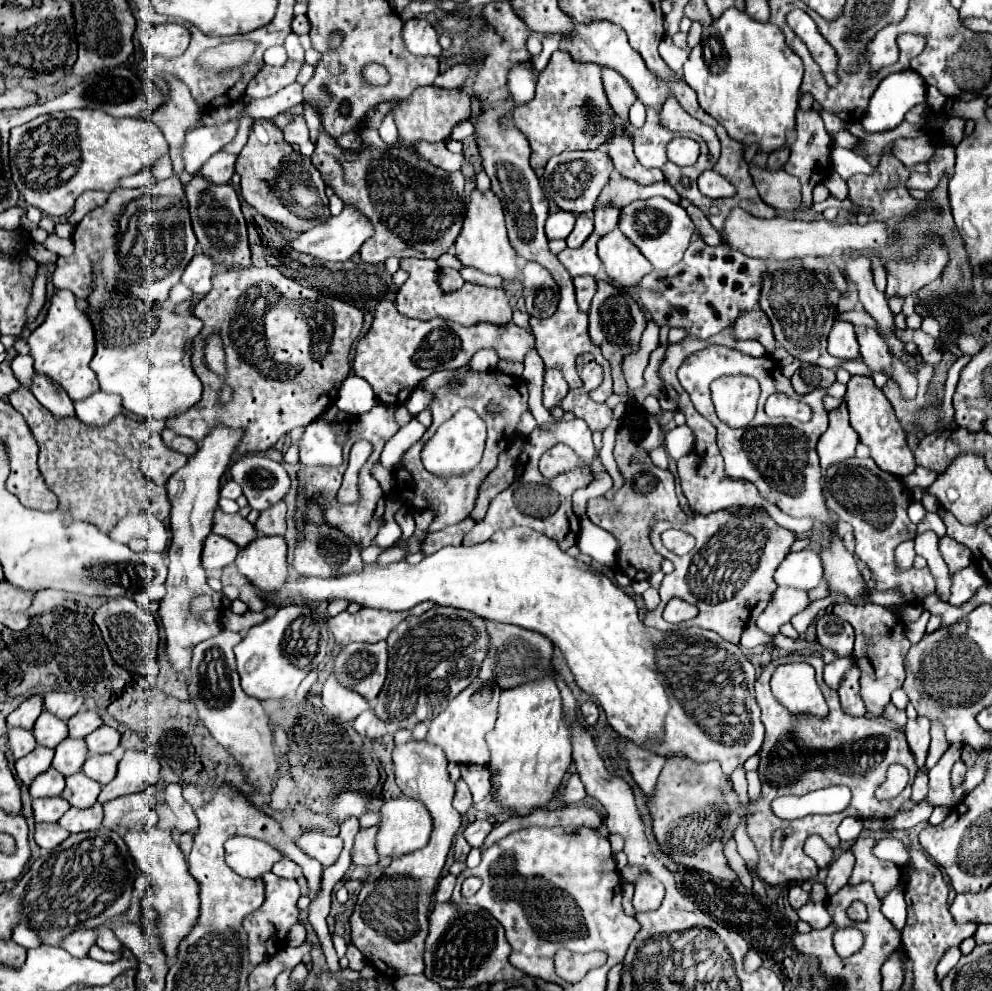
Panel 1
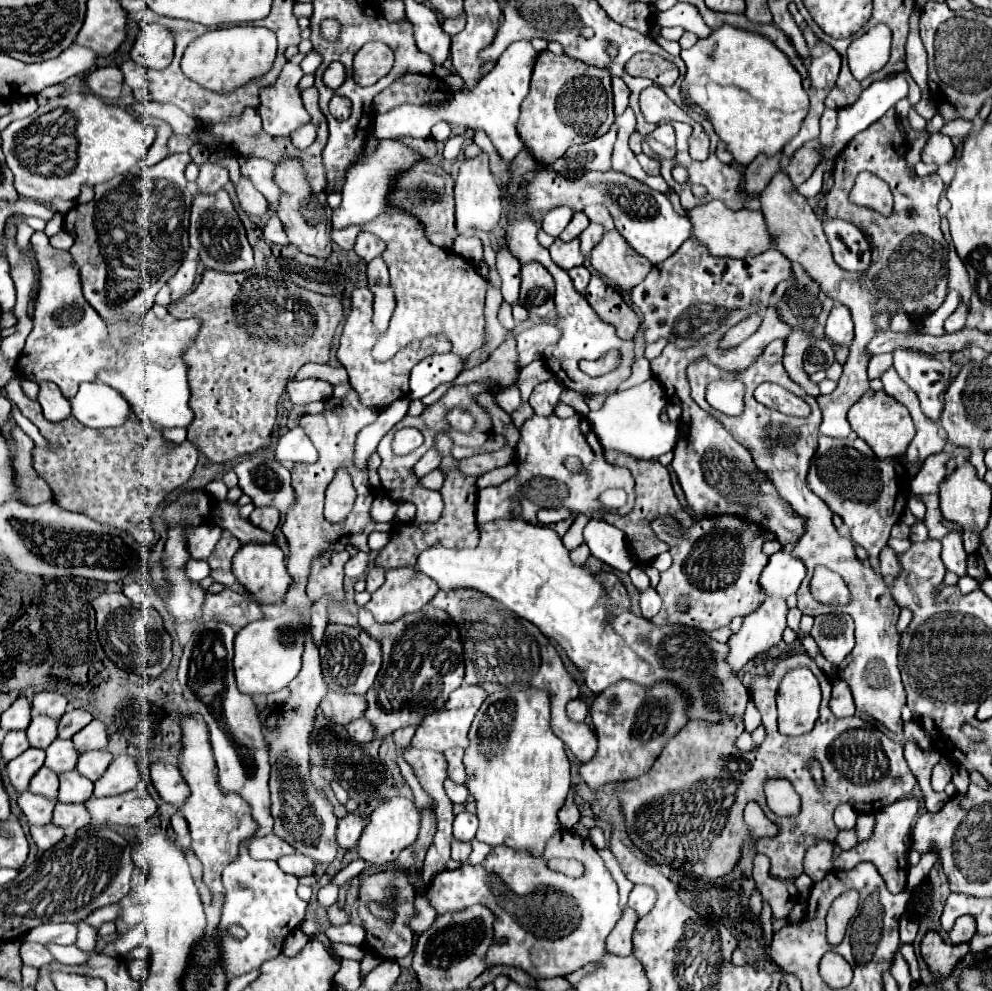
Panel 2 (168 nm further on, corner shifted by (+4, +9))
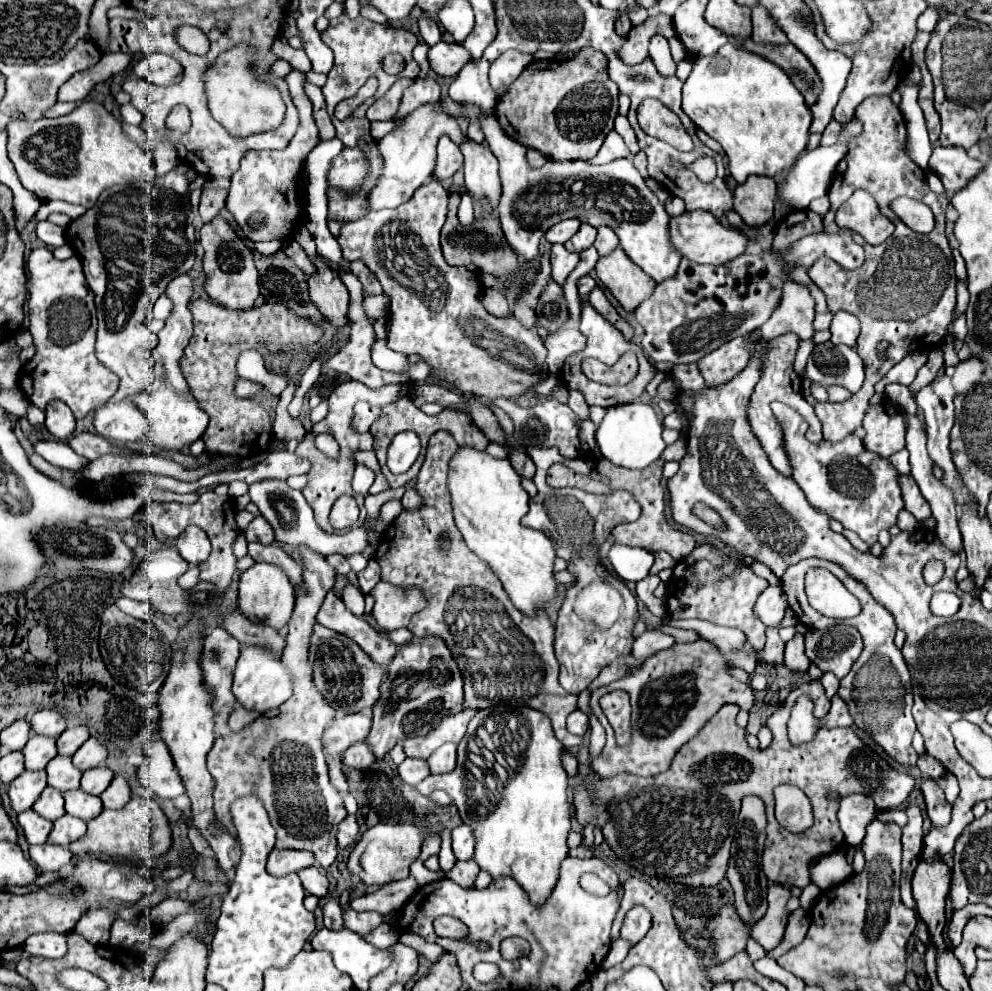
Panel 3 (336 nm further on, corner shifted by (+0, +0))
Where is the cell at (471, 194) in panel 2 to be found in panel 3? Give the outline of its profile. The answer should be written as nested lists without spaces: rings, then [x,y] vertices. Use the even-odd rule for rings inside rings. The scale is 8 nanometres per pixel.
[[[463,140],[459,150],[465,158],[465,186],[481,202],[483,196],[491,200],[497,208],[501,196],[501,184],[497,174],[497,160],[487,144],[477,144],[473,140]]]

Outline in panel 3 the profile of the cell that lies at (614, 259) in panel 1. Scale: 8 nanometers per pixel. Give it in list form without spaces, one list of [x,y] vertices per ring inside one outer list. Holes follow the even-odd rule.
[[[615,248],[609,256],[603,256],[597,262],[595,272],[603,286],[627,312],[633,312],[643,300],[647,300],[657,286],[647,274],[639,272],[627,256],[623,256],[621,248]]]

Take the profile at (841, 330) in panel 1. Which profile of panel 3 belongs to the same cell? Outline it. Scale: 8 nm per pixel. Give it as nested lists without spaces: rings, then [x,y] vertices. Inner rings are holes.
[[[837,312],[833,314],[833,324],[831,324],[831,342],[833,344],[847,344],[855,346],[855,340],[859,336],[859,318],[849,314],[849,312]]]

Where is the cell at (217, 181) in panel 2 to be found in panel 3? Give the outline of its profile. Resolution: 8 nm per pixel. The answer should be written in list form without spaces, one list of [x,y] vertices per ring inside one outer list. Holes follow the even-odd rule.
[[[205,188],[203,194],[201,194],[201,204],[199,204],[201,220],[205,224],[211,222],[211,218],[215,218],[219,214],[219,210],[225,206],[225,200],[227,200],[227,190]]]

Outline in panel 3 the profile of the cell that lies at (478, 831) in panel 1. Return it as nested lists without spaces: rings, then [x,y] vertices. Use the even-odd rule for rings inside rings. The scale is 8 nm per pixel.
[[[465,824],[457,826],[451,830],[451,846],[453,846],[453,854],[457,860],[471,860],[473,858],[473,832],[471,828],[467,828]]]

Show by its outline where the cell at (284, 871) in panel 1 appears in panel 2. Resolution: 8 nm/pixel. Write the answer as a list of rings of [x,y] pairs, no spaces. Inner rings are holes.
[[[299,853],[281,857],[277,863],[279,863],[279,867],[281,867],[285,873],[291,873],[291,875],[295,875],[295,877],[311,875],[311,873],[313,873],[313,867],[315,867],[315,863],[313,863],[309,857],[299,855]]]

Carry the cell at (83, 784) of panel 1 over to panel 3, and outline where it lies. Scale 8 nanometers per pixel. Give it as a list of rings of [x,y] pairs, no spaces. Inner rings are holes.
[[[69,790],[63,794],[65,796],[65,810],[67,814],[81,818],[81,820],[91,820],[101,814],[101,798],[95,798],[91,794],[85,794],[81,790]]]

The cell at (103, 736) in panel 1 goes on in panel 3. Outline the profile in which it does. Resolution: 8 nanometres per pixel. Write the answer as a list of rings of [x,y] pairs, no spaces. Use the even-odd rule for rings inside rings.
[[[89,738],[89,740],[73,754],[71,760],[73,760],[75,768],[79,768],[81,772],[85,772],[85,770],[89,770],[89,768],[101,766],[101,764],[105,762],[105,758],[107,758],[107,748],[105,748],[99,740]]]

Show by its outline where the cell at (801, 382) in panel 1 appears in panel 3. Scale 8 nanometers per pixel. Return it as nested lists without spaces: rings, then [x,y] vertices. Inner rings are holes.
[[[831,342],[817,344],[807,360],[805,378],[823,386],[839,384],[849,392],[857,392],[865,380],[863,360],[851,346],[835,346]]]

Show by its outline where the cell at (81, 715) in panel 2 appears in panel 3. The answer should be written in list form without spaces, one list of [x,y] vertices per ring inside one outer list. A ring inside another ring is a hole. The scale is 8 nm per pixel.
[[[75,726],[67,728],[59,738],[57,738],[57,750],[61,756],[73,756],[75,750],[79,750],[85,740],[89,738],[89,732],[85,726]]]

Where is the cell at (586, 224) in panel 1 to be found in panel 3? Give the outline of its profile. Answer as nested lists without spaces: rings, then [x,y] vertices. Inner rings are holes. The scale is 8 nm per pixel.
[[[581,224],[579,232],[565,242],[565,248],[567,248],[569,252],[583,252],[583,250],[587,250],[589,246],[593,246],[595,236],[597,236],[597,230],[595,230],[591,224]]]

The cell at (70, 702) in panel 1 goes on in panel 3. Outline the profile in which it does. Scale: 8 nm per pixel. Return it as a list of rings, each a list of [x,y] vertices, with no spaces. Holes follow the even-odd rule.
[[[39,710],[33,714],[31,718],[31,730],[35,734],[41,734],[41,736],[61,736],[61,732],[65,730],[65,720],[59,712],[55,710]]]

